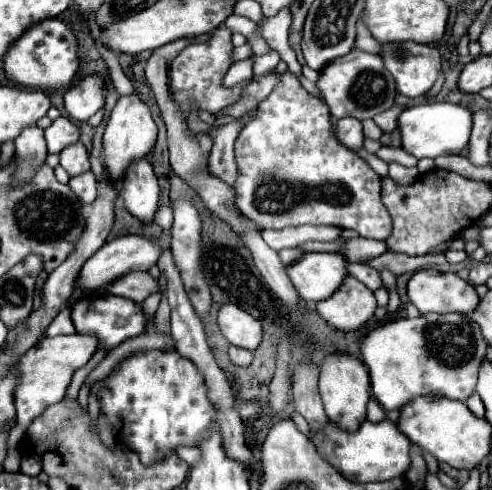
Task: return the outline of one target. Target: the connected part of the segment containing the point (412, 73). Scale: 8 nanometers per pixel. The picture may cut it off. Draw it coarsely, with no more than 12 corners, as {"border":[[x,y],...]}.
{"border":[[412,41],[382,45],[396,91],[420,97],[434,85],[436,47]]}

